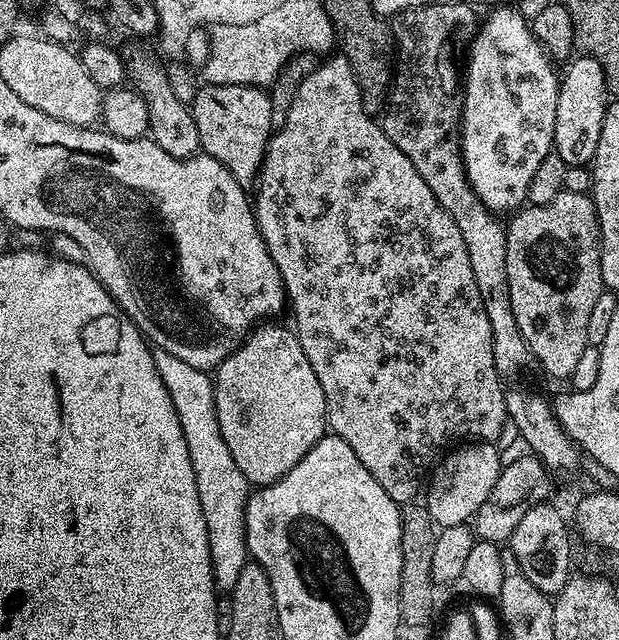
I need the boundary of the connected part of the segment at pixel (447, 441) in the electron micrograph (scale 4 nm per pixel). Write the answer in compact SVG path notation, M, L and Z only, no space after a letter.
M331 55L320 61L323 62L300 83L283 117L283 126L272 132L267 143L263 165L253 189L255 222L283 280L289 313L291 309L295 316L293 332L305 351L305 359L309 359L309 367L313 367L317 375L317 383L321 383L321 391L325 391L328 430L353 447L353 455L365 463L365 471L381 483L389 499L396 503L411 503L418 498L415 497L418 493L420 496L429 474L452 447L460 443L498 442L503 425L508 424L503 398L505 385L497 371L497 363L493 363L493 331L489 327L489 315L485 315L485 303L481 303L481 291L477 279L473 279L471 256L457 223L453 223L449 211L437 203L437 195L433 195L425 179L417 175L417 167L397 151L393 139L385 135L382 124L365 111L363 92L359 89L359 80L353 75L349 59Z

